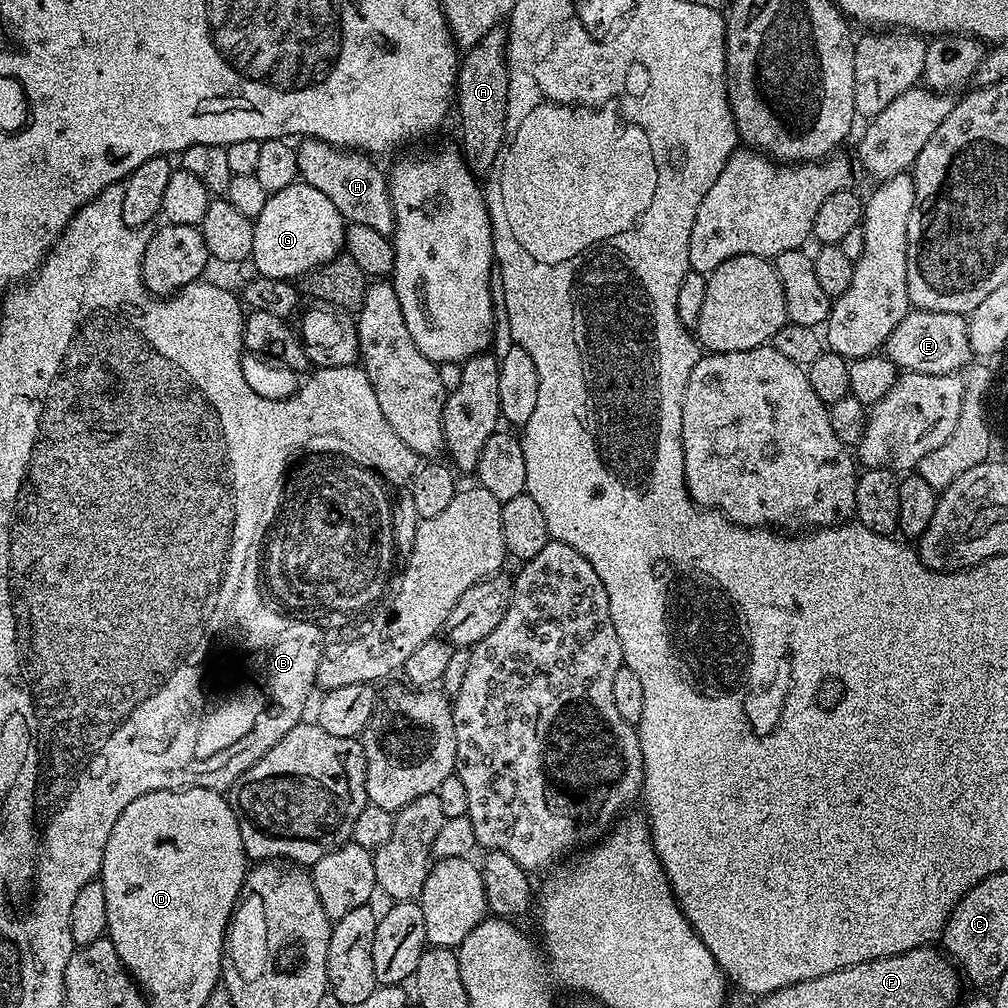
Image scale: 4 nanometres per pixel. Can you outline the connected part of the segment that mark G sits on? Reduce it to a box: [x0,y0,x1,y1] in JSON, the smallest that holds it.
[251,182,346,282]

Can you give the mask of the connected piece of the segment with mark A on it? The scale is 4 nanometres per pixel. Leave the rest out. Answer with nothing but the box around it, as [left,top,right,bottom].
[454,28,508,177]

